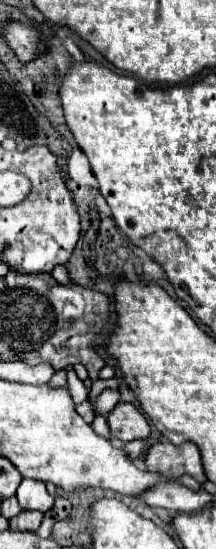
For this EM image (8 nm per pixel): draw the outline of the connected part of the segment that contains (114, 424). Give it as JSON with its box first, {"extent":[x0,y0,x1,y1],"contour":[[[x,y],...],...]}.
{"extent":[106,404,150,442],"contour":[[[118,404],[106,420],[110,426],[110,434],[122,442],[148,438],[150,434],[148,420],[132,404]]]}

